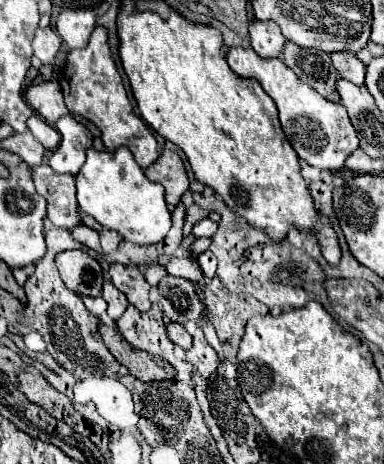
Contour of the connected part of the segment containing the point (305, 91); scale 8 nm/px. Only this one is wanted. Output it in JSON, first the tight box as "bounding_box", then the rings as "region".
{"bounding_box":[228,48,358,170],"region":[[[230,48],[228,66],[242,78],[254,78],[262,84],[262,88],[272,96],[272,100],[278,106],[282,130],[296,150],[296,154],[308,162],[310,166],[316,166],[320,170],[342,170],[344,160],[358,148],[358,136],[354,126],[348,120],[346,108],[338,102],[330,102],[314,88],[304,84],[280,58],[266,60],[260,58],[252,48]]]}

